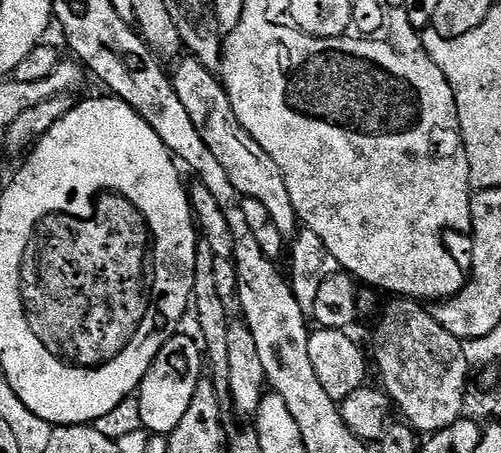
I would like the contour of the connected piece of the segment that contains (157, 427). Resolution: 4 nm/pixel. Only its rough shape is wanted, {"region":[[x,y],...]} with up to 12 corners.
{"region":[[178,334],[141,380],[141,420],[168,434],[203,378],[203,348]]}

